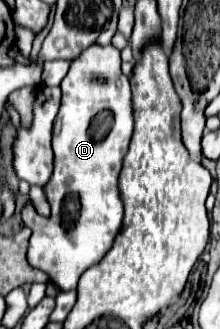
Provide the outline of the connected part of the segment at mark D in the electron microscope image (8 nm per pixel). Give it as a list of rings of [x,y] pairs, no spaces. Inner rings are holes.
[[[97,43],[85,49],[77,59],[71,61],[71,69],[61,83],[61,91],[63,91],[63,101],[53,125],[53,177],[45,187],[51,205],[51,217],[45,219],[37,215],[31,203],[25,205],[21,217],[23,223],[33,231],[27,249],[29,265],[39,271],[45,271],[61,291],[71,291],[77,287],[81,273],[91,265],[99,263],[107,255],[121,229],[121,219],[123,219],[123,203],[119,197],[117,179],[121,173],[123,155],[127,153],[129,139],[133,133],[133,109],[131,109],[129,79],[121,73],[119,49],[115,49],[113,45],[101,47]],[[73,199],[79,201],[77,217],[75,211],[69,209],[73,205]]]

